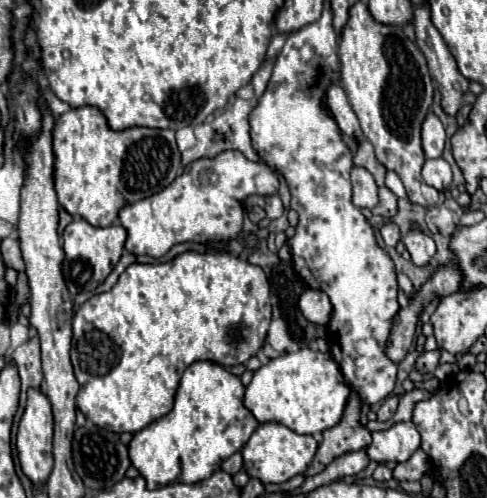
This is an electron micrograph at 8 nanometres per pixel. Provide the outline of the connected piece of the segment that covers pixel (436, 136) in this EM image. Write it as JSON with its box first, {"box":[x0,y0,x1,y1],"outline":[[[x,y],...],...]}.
{"box":[422,112,446,158],"outline":[[[428,112],[422,122],[422,148],[426,158],[440,158],[444,150],[446,132],[440,118],[434,112]]]}

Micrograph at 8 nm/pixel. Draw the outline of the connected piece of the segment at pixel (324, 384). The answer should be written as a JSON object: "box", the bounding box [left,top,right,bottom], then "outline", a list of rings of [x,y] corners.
{"box":[244,348,350,434],"outline":[[[302,348],[296,352],[282,354],[274,360],[270,360],[268,364],[264,364],[262,368],[258,368],[254,372],[252,382],[246,386],[244,404],[260,424],[262,422],[278,422],[278,424],[288,426],[296,434],[314,434],[314,432],[328,430],[342,420],[348,396],[350,396],[350,386],[344,382],[342,370],[334,362],[334,358],[330,354],[322,354],[322,352],[314,352],[310,348]]]}

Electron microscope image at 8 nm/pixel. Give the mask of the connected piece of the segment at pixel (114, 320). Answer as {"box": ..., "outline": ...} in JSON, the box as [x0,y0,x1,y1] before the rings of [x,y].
{"box":[72,252,272,434],"outline":[[[184,252],[166,264],[130,264],[112,290],[88,298],[76,310],[72,322],[72,364],[80,382],[76,396],[80,412],[96,426],[134,434],[172,410],[182,372],[192,362],[212,360],[226,368],[248,362],[262,348],[272,320],[270,286],[266,290],[266,284],[266,274],[260,266],[228,252]]]}

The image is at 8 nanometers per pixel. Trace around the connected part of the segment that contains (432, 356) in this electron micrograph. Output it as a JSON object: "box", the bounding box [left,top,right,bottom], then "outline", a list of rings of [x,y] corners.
{"box":[416,350,440,374],"outline":[[[434,350],[434,352],[422,352],[418,356],[418,360],[416,360],[416,370],[420,374],[432,374],[436,370],[436,366],[438,366],[438,360],[440,360],[438,350]]]}

